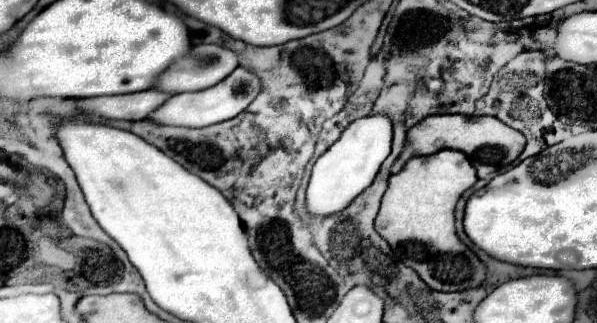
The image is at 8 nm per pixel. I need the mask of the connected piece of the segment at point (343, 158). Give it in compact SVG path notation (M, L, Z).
M368 115L346 127L342 137L312 167L306 189L306 211L316 217L330 217L344 211L366 187L372 185L380 165L390 155L392 121L386 115Z

